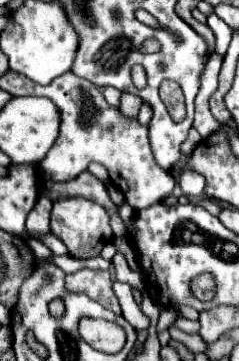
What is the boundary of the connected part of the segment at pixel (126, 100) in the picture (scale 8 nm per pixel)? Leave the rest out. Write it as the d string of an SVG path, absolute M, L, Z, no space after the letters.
M122 93L122 99L120 99L120 111L124 117L136 117L138 115L138 109L140 109L140 99L136 95L130 95L130 93Z

